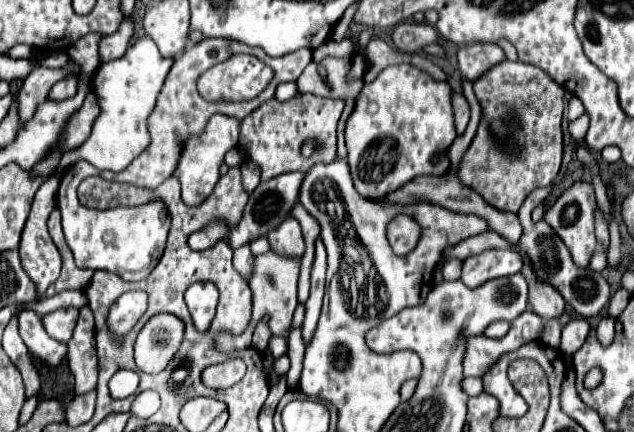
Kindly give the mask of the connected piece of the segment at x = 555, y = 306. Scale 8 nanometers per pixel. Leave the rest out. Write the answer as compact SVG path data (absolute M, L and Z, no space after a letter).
M523 255L525 259L525 267L523 267L523 277L527 279L529 283L529 305L531 305L531 311L537 313L543 321L551 321L551 319L559 319L563 313L565 313L565 301L563 297L551 287L551 285L545 285L541 281L537 281L531 265L529 265L529 259Z

